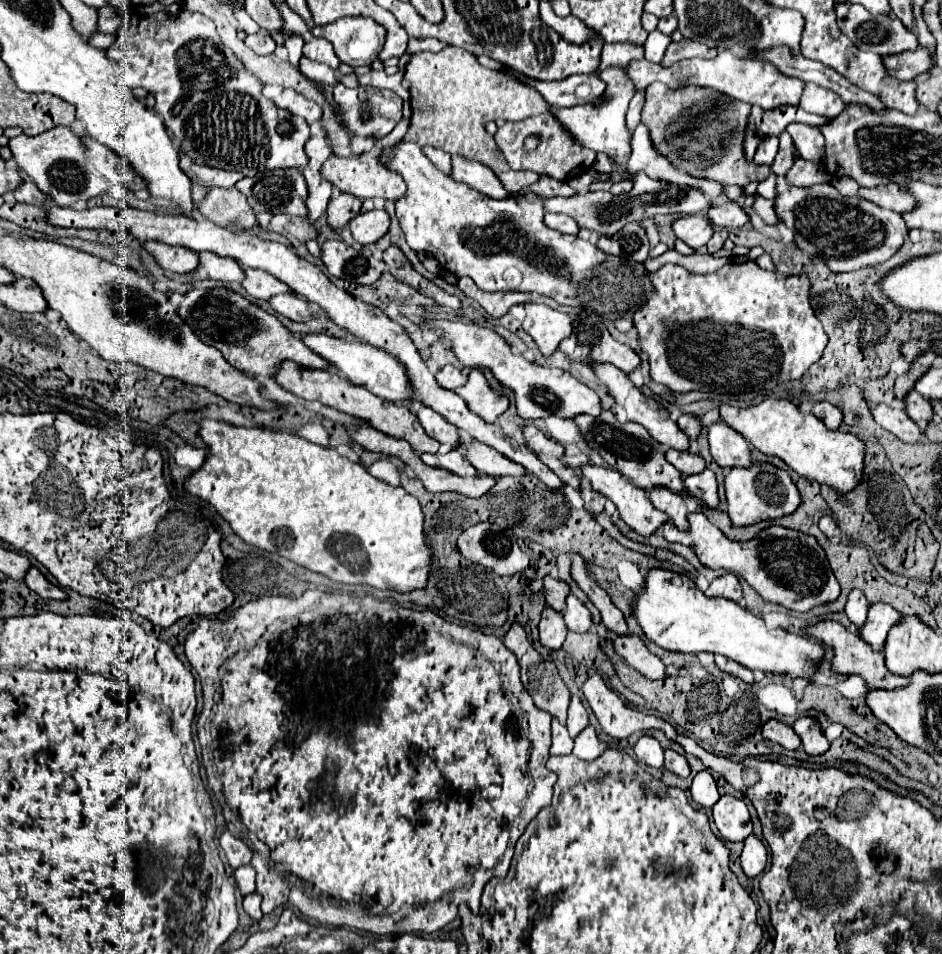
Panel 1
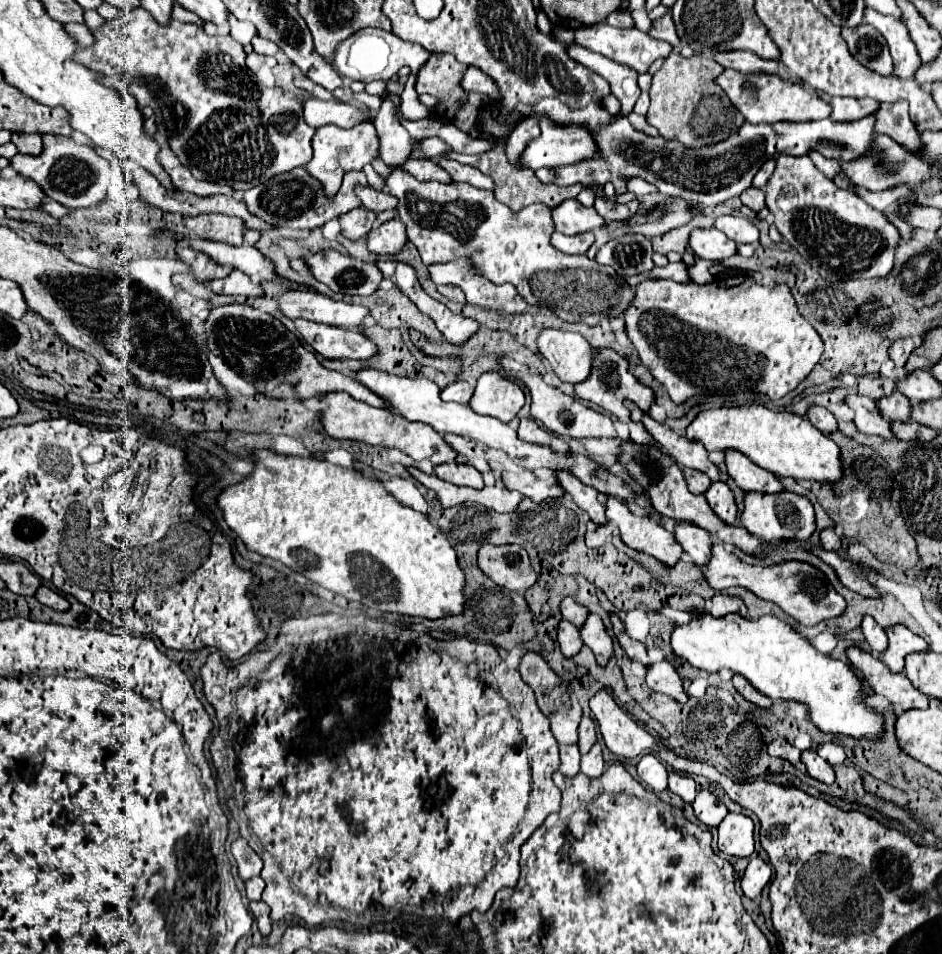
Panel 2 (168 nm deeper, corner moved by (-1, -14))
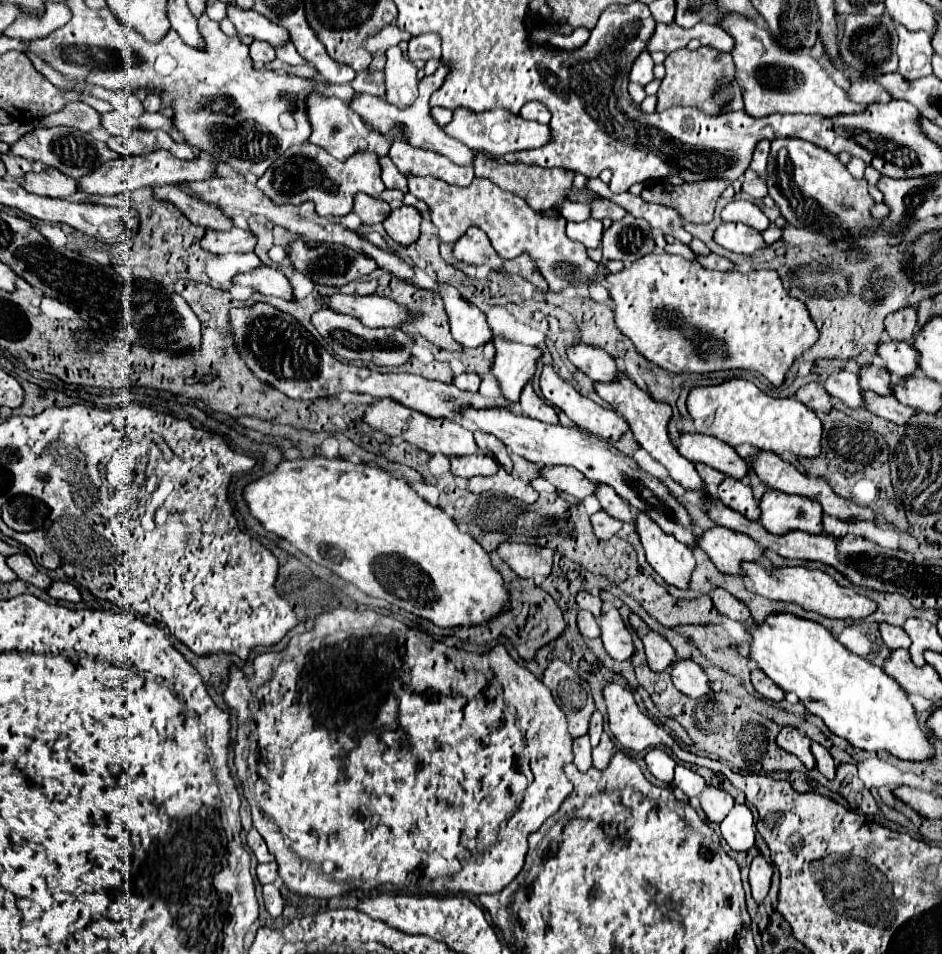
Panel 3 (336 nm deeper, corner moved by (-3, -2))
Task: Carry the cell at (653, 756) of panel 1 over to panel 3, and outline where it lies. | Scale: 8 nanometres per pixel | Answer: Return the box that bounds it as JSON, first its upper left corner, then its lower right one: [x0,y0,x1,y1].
[645,748,677,784]

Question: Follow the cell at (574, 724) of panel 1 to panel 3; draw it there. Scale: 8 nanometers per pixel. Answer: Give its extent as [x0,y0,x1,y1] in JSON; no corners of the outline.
[589,712,603,746]

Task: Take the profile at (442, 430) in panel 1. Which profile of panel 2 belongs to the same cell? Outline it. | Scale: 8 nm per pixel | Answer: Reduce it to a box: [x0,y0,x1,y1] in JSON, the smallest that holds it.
[443,434,487,472]

